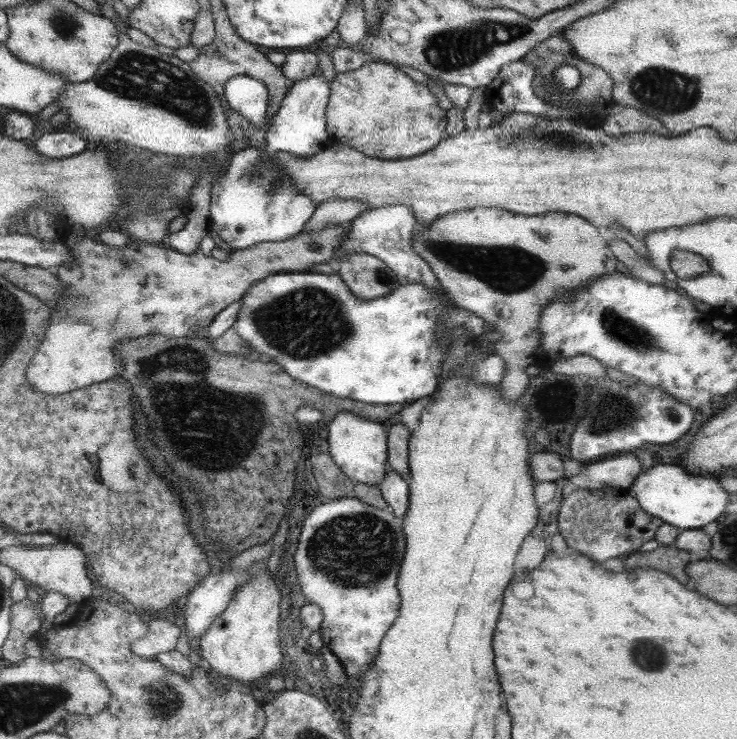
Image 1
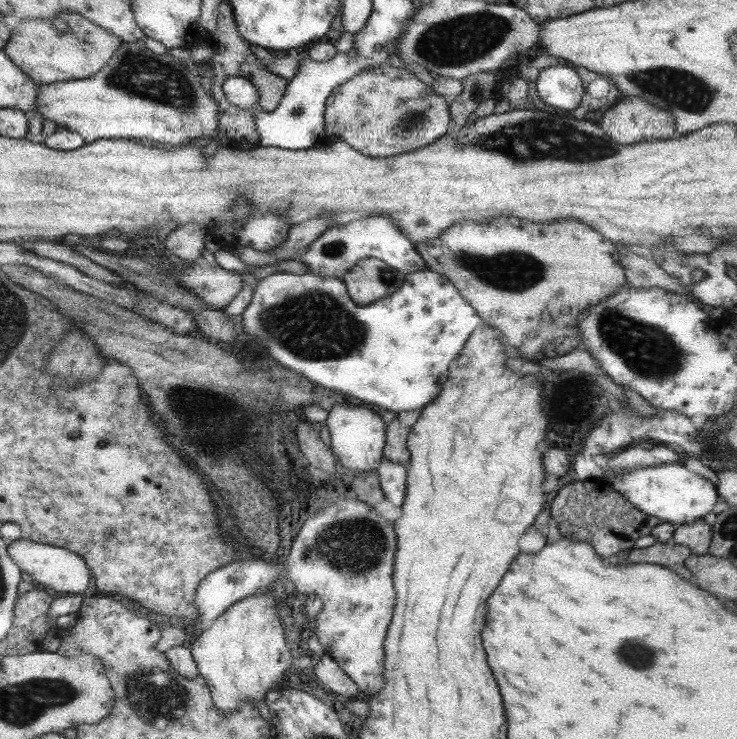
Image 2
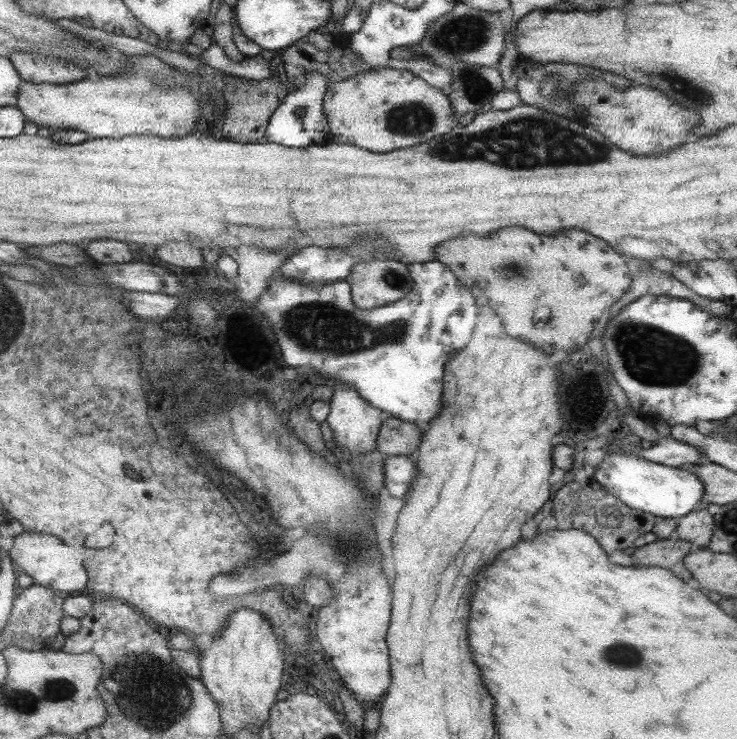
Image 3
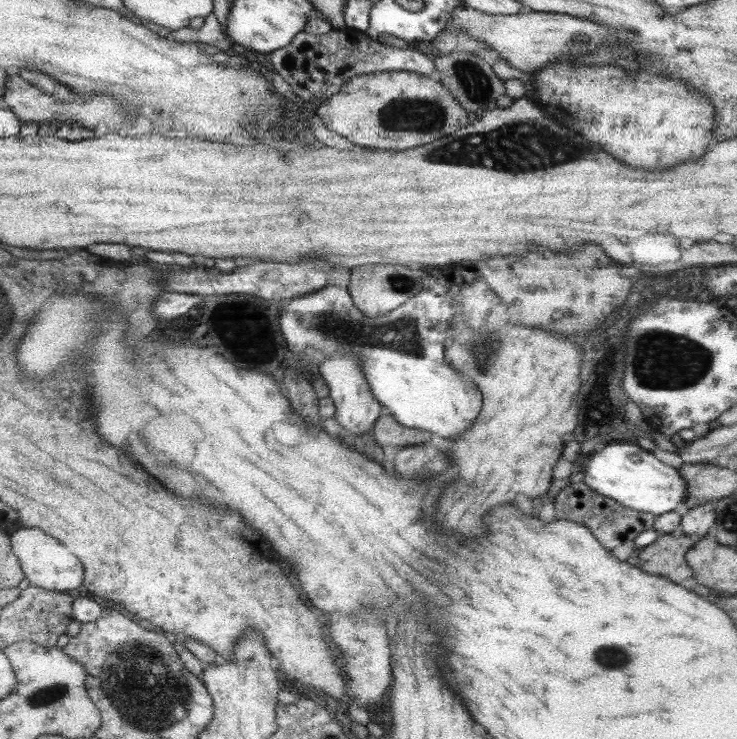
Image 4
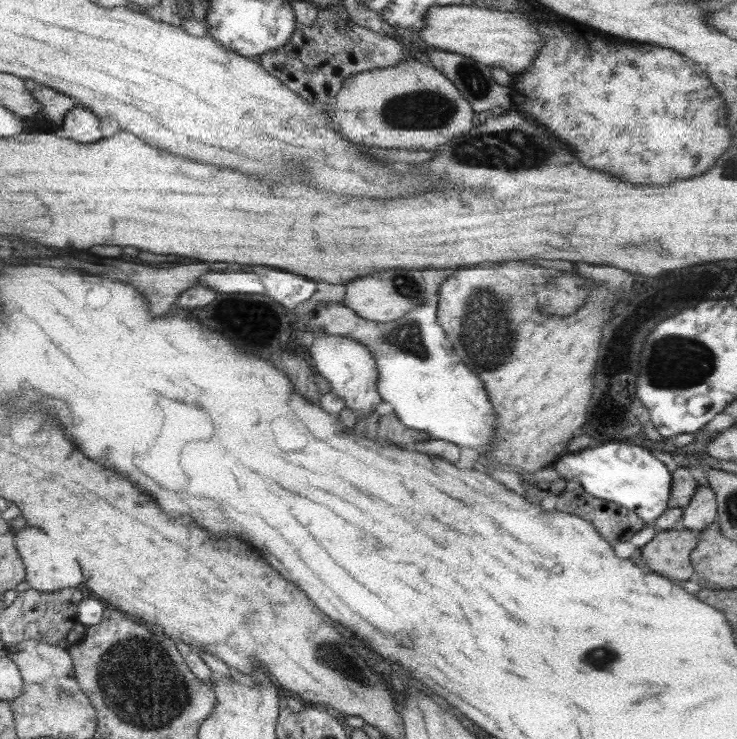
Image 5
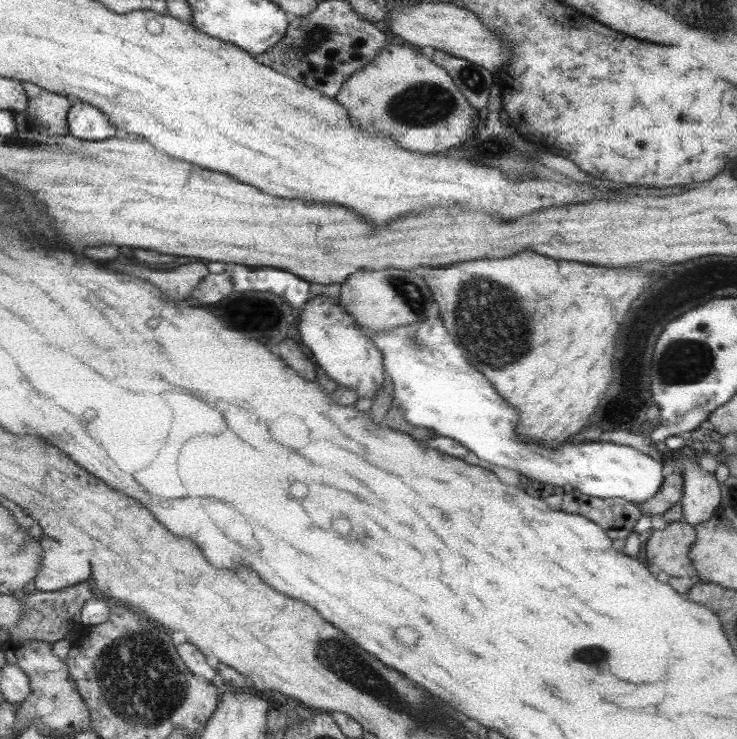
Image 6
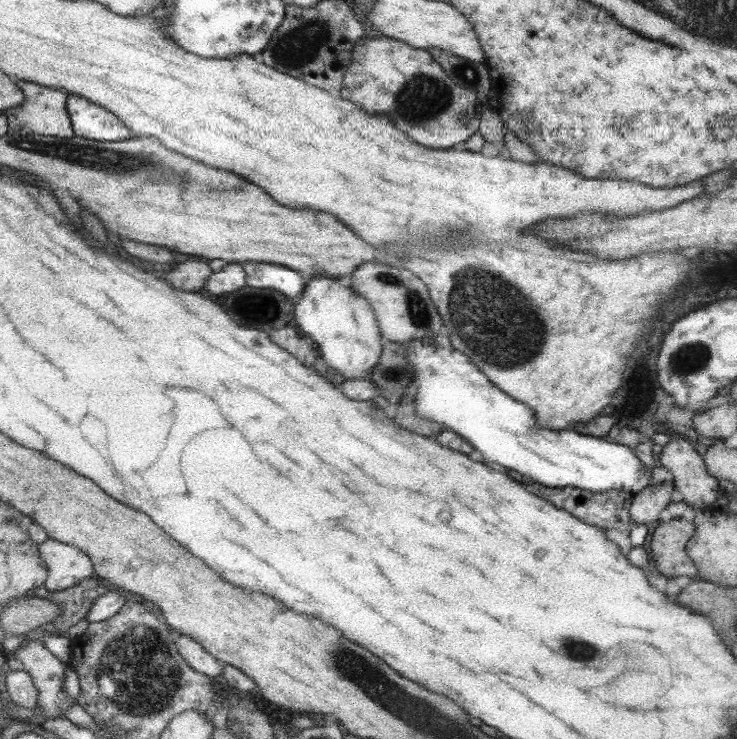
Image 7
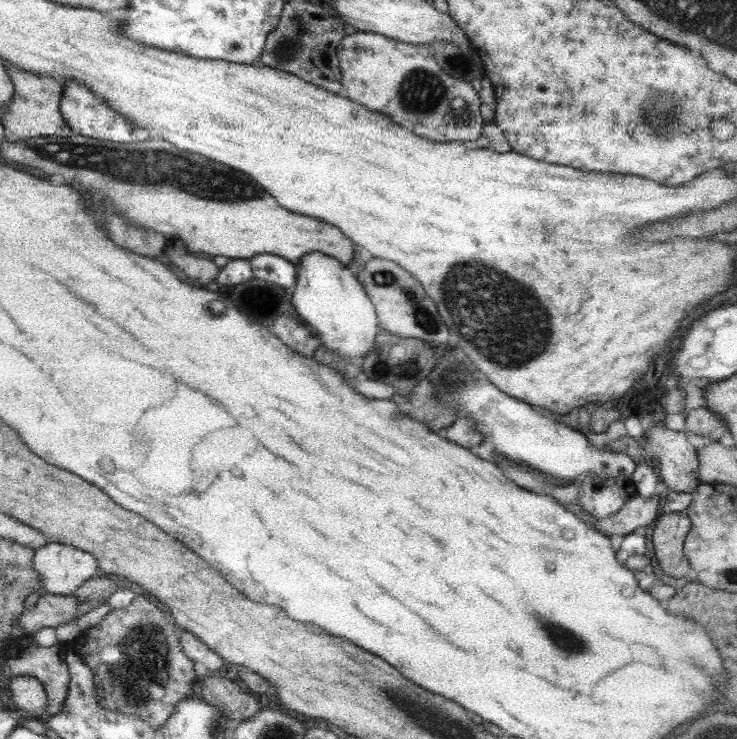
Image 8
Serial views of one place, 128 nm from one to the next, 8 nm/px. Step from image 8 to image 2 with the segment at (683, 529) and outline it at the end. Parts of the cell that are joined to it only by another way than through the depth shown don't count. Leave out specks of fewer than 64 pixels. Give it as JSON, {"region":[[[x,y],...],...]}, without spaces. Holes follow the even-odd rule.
{"region":[[[667,542],[653,543],[645,548],[631,548],[627,564],[651,563],[662,567],[668,567],[686,581],[692,575],[684,565],[684,560],[688,559],[691,551],[683,545]]]}

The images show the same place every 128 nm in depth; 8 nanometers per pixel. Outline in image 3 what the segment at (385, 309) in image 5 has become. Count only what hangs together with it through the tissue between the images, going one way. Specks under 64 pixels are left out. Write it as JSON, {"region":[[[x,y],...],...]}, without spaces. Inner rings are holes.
{"region":[[[388,259],[356,263],[345,280],[351,287],[352,301],[361,310],[397,302],[413,288],[408,267]]]}

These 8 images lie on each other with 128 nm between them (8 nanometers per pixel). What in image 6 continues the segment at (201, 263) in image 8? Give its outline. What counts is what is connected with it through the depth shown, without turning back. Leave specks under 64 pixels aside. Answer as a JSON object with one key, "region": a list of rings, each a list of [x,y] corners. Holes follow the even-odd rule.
{"region":[[[113,264],[113,270],[131,274],[135,278],[141,278],[145,282],[153,282],[167,298],[176,300],[188,299],[190,293],[200,281],[207,276],[207,268],[203,264],[183,264],[170,270],[147,270],[147,268],[133,268],[133,266],[119,266]]]}

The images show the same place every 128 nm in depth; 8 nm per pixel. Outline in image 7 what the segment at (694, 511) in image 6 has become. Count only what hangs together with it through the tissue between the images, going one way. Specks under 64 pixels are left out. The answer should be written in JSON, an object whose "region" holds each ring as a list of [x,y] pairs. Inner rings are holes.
{"region":[[[675,433],[668,436],[668,441],[657,456],[657,462],[659,466],[663,466],[671,473],[674,489],[679,492],[681,500],[689,507],[702,510],[717,498],[718,481],[707,473],[704,462],[695,452],[695,445],[681,434]]]}

